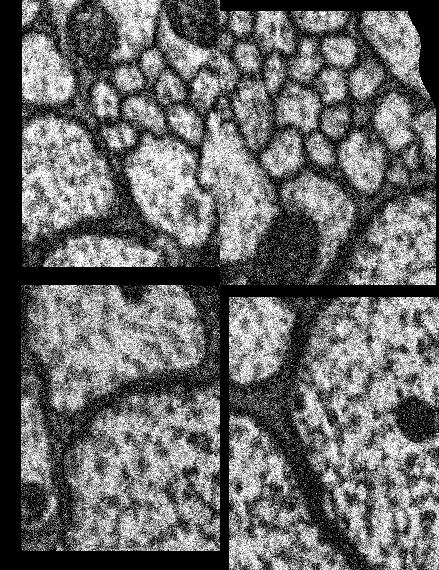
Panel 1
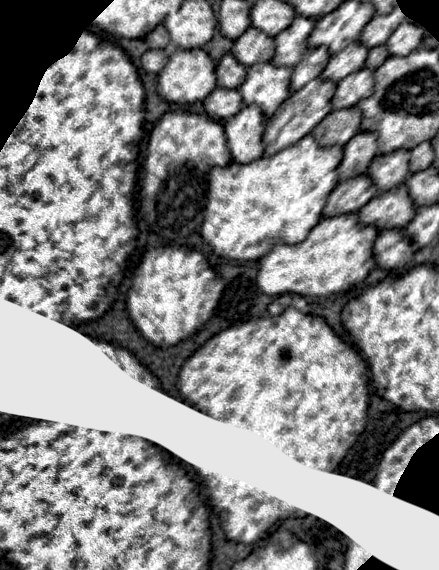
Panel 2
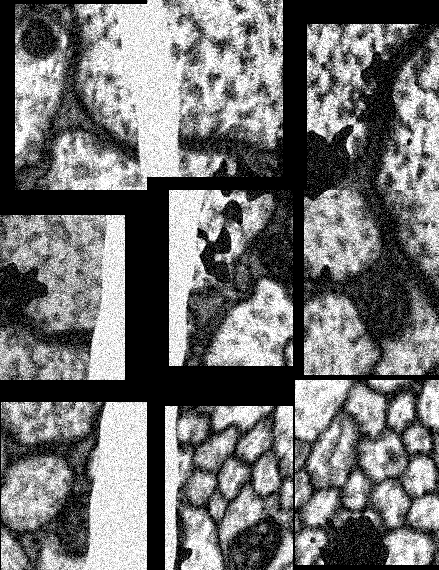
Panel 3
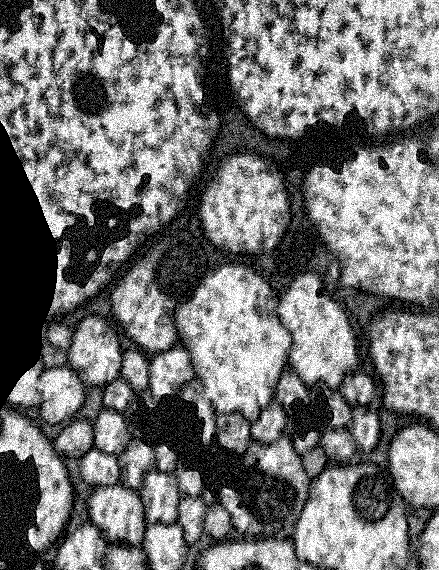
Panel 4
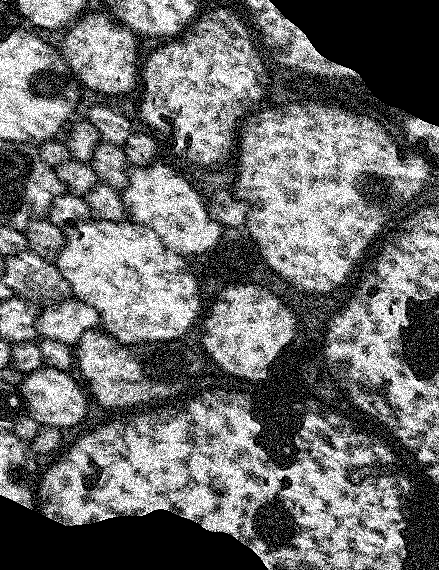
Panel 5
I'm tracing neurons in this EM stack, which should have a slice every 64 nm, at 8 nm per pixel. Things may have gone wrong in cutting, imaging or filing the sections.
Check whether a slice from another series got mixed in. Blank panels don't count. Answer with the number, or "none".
none

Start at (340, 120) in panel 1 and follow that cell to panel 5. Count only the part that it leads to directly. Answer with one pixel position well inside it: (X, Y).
(26, 357)

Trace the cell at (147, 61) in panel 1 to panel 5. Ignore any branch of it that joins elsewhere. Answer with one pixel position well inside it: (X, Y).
(52, 152)

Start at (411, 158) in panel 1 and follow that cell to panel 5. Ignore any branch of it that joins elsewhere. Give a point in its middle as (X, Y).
(26, 428)

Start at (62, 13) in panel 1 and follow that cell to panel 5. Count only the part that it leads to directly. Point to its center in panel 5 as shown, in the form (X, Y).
(1, 62)

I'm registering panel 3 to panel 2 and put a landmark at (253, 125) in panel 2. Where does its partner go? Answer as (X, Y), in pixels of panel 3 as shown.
(367, 423)

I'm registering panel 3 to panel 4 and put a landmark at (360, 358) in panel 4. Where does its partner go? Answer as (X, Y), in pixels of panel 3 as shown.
(200, 355)

